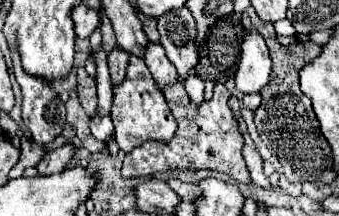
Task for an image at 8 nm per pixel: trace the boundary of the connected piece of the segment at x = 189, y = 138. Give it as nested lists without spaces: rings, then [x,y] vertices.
[[[181,81],[173,85],[163,87],[163,95],[179,123],[177,133],[173,135],[171,141],[145,141],[137,149],[125,155],[121,174],[125,178],[146,177],[155,172],[169,171],[169,169],[189,169],[189,171],[199,171],[199,169],[213,169],[227,173],[231,179],[243,185],[251,185],[251,175],[245,165],[245,159],[241,155],[243,149],[243,135],[239,131],[239,121],[229,109],[227,101],[231,93],[223,83],[215,85],[215,93],[211,101],[203,101],[201,105],[193,105],[189,101],[189,95],[183,87]]]

